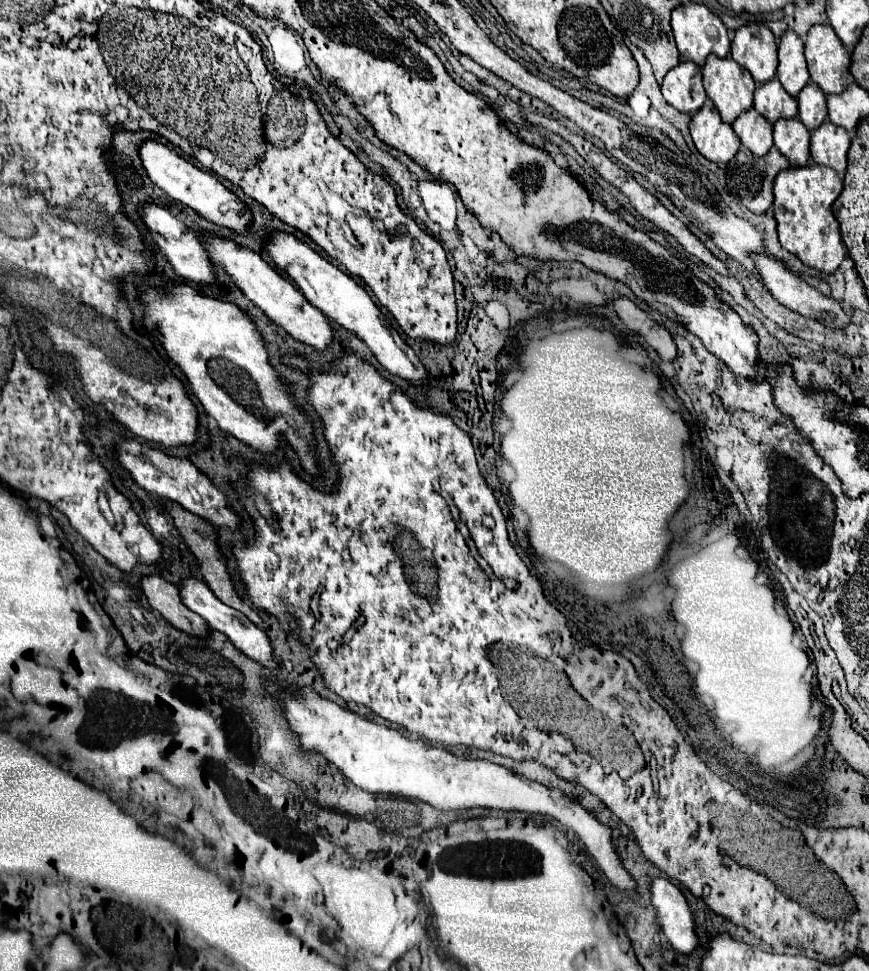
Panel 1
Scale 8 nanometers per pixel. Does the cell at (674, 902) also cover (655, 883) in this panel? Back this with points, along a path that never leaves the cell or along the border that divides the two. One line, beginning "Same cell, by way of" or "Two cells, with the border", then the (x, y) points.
Same cell, by way of (660, 898)

